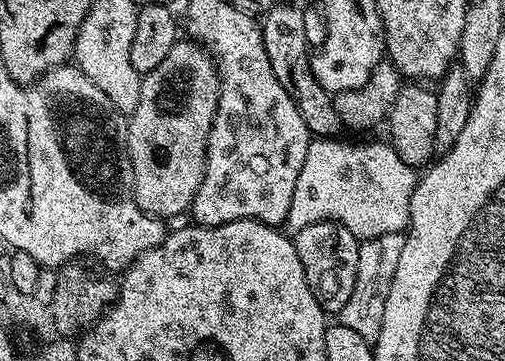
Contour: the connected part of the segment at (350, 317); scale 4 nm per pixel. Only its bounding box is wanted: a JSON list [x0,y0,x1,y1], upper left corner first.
[339,234,406,345]

